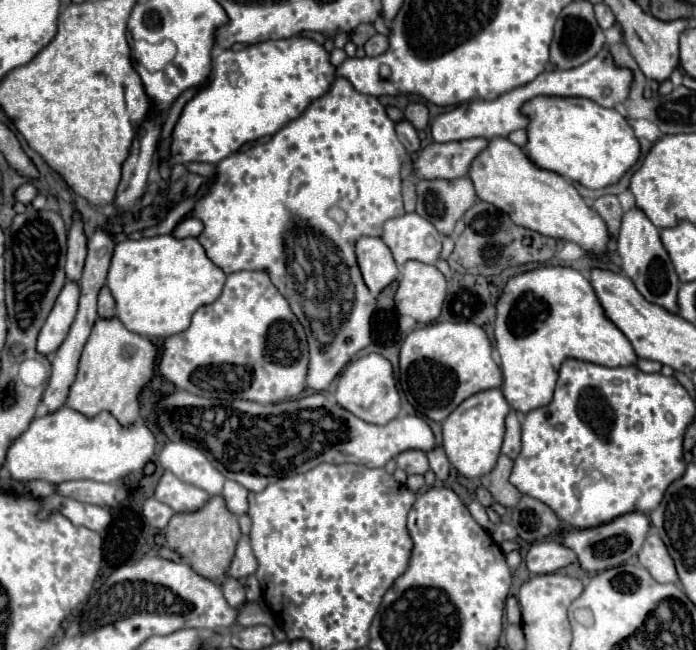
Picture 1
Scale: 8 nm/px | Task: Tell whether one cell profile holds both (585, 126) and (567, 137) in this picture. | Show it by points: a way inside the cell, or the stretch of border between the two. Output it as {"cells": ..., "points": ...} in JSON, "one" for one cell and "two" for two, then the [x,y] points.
{"cells":"one","points":[[566,135]]}

